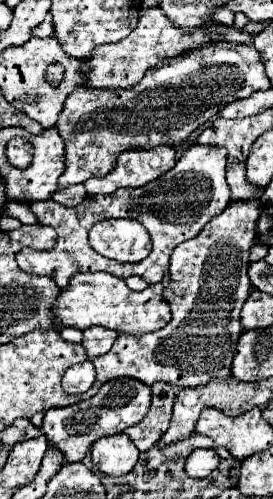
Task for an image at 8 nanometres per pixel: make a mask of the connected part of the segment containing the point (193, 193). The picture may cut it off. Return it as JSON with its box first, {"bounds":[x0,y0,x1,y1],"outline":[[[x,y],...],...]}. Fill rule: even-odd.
{"bounds":[16,144,230,288],"outline":[[[194,144],[182,154],[182,158],[176,162],[172,170],[168,170],[158,180],[142,188],[120,188],[108,196],[102,196],[102,194],[88,196],[82,204],[74,208],[60,206],[54,200],[32,202],[30,208],[34,216],[38,218],[40,224],[52,226],[56,230],[58,242],[56,242],[56,248],[50,252],[22,250],[20,254],[16,254],[18,266],[24,272],[54,278],[60,288],[68,286],[68,278],[72,274],[98,271],[114,274],[120,279],[126,279],[127,276],[132,275],[140,276],[148,284],[158,284],[168,274],[172,250],[178,244],[194,238],[210,218],[214,218],[216,214],[220,214],[220,210],[224,210],[224,206],[228,206],[230,188],[226,184],[226,158],[228,158],[228,152],[224,148]],[[108,218],[134,218],[142,222],[154,242],[150,256],[136,264],[122,264],[94,252],[92,246],[88,244],[88,232],[96,222],[108,220]]]}

